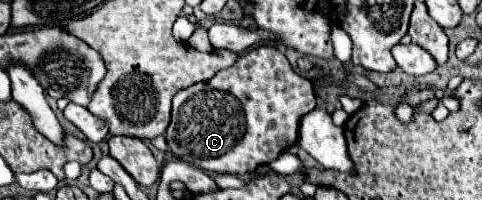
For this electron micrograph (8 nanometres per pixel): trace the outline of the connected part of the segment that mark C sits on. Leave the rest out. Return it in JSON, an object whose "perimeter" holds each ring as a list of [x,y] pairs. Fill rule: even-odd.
{"perimeter":[[[260,45],[238,55],[236,63],[218,71],[210,81],[196,83],[172,99],[172,121],[166,131],[166,141],[174,157],[192,163],[204,171],[250,175],[258,165],[274,161],[286,147],[298,139],[300,117],[316,107],[312,83],[292,71],[284,53],[272,45]]]}

